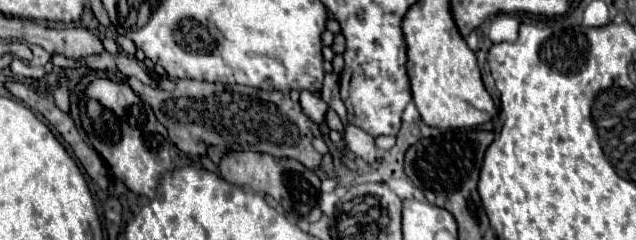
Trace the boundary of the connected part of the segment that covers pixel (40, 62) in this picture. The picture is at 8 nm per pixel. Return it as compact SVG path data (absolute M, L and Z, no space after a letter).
M29 45L29 49L33 51L33 59L29 61L29 65L31 67L43 67L49 59L51 59L51 55L47 53L47 51L43 51L43 47L35 47L35 45Z

